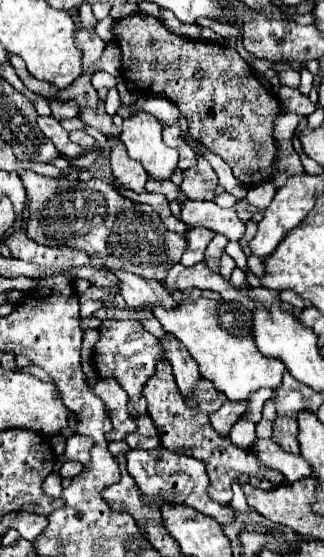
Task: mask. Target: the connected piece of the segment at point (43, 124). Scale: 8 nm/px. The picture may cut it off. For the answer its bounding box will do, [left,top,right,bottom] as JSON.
[38,116,86,158]

